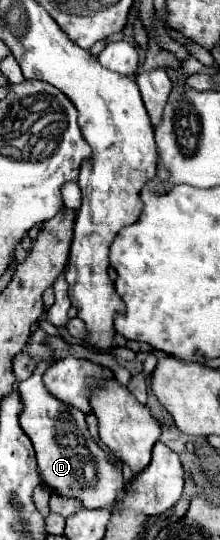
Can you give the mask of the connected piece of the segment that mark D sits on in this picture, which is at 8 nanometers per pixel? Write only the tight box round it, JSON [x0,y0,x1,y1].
[18,330,124,510]

